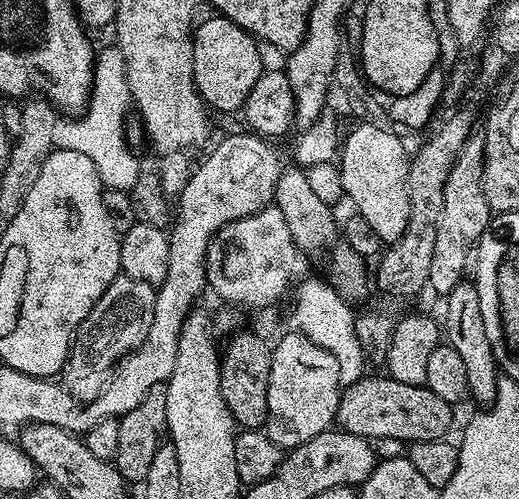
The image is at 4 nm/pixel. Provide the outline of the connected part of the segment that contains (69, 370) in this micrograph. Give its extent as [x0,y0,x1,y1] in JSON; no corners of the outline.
[62,273,156,404]

